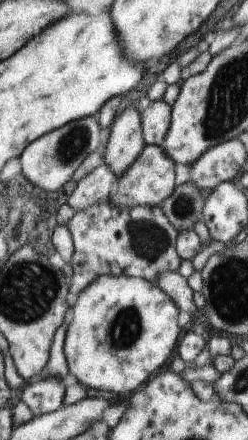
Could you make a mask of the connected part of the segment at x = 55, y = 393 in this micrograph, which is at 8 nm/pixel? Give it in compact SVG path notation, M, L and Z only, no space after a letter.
M49 377L48 379L35 380L23 390L21 399L26 406L33 412L34 417L47 413L52 413L64 407L64 398L66 393L66 379L63 381L58 377Z

